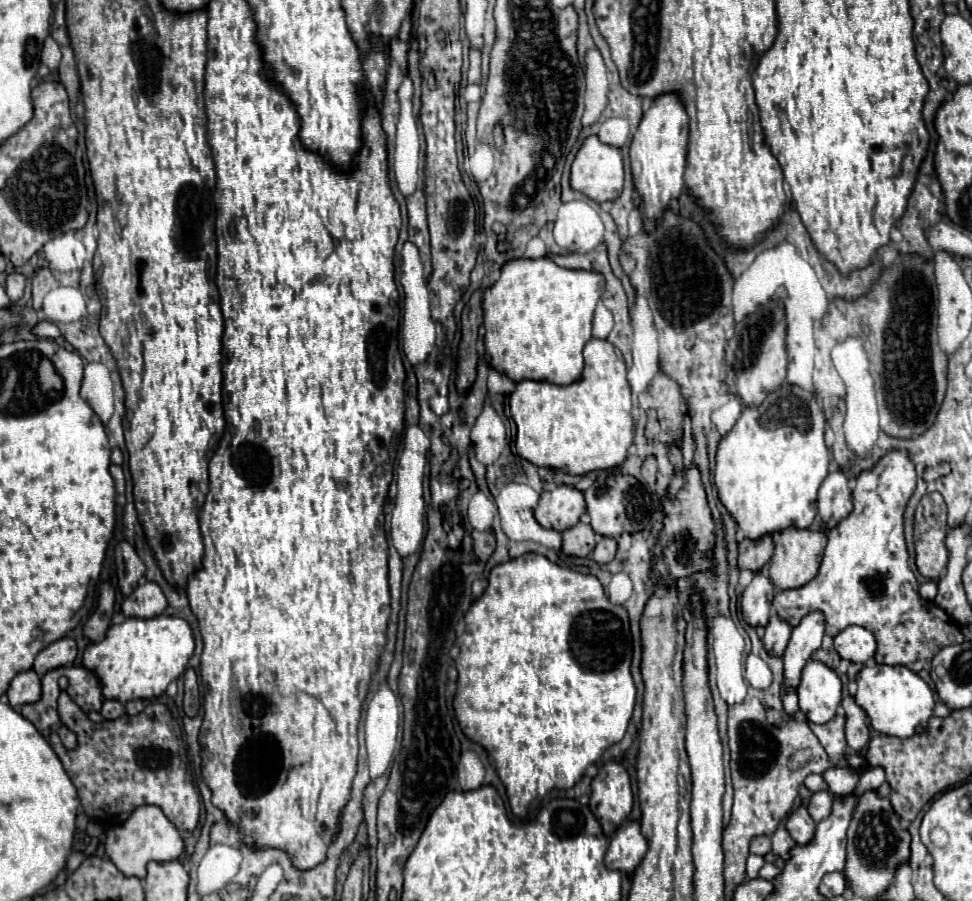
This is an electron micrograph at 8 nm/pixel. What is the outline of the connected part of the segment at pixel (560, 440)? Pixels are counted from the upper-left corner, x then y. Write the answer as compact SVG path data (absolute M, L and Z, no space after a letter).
M592 338L584 346L584 374L568 386L524 380L510 396L510 412L518 426L516 452L538 466L558 468L574 476L620 466L632 444L632 396L624 360L606 340Z

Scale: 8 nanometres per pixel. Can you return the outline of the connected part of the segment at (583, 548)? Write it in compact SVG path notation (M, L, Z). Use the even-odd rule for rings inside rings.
M578 522L570 530L562 532L562 552L566 556L584 558L594 550L594 546L596 546L596 534L584 522Z

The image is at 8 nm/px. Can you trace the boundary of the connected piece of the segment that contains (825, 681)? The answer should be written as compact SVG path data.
M810 660L802 670L802 680L796 688L798 706L814 724L826 724L834 718L842 702L842 682L834 670L818 660Z

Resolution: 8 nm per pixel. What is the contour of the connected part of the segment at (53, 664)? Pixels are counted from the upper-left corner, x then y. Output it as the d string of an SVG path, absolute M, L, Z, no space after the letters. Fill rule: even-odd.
M60 638L46 646L34 660L34 672L38 676L44 676L48 670L60 668L60 666L72 666L76 658L76 642L72 638Z

